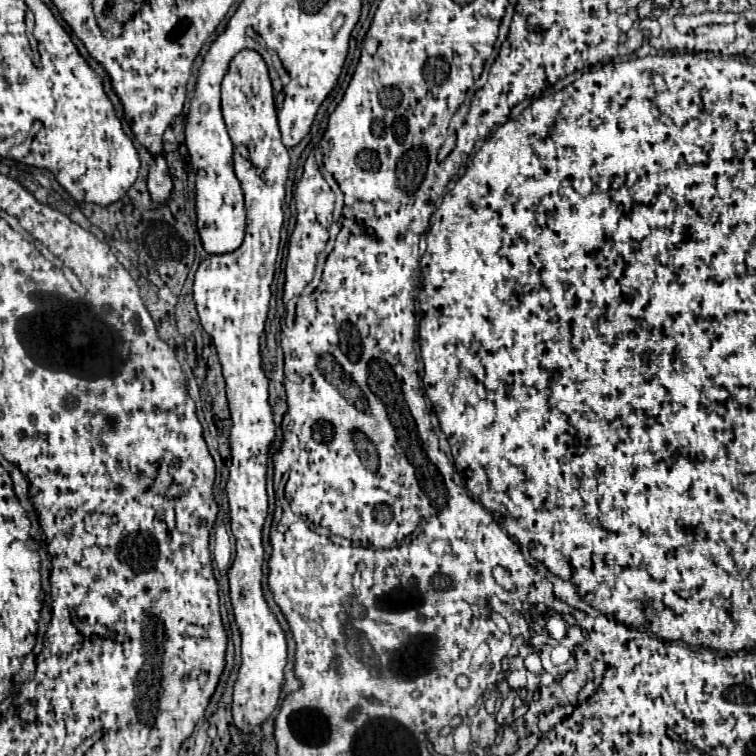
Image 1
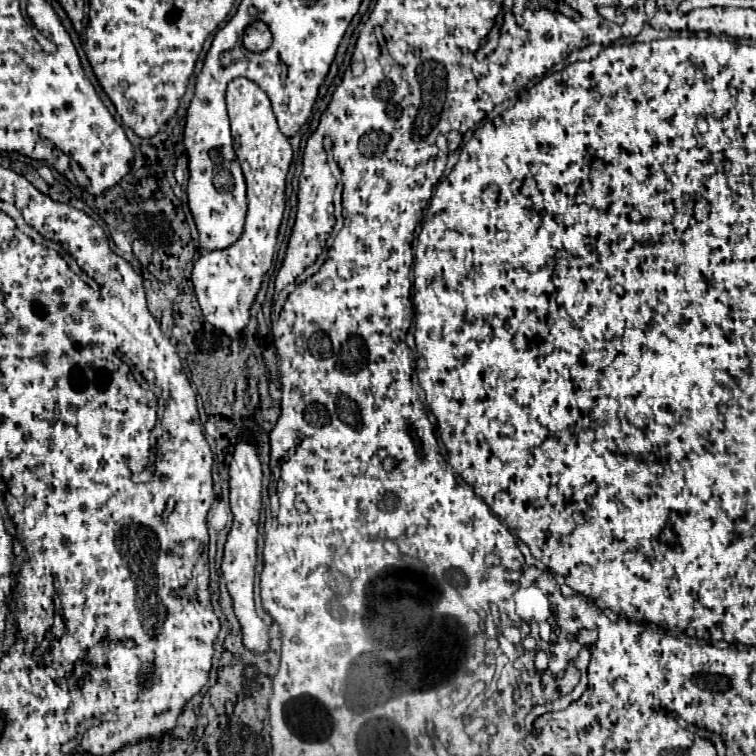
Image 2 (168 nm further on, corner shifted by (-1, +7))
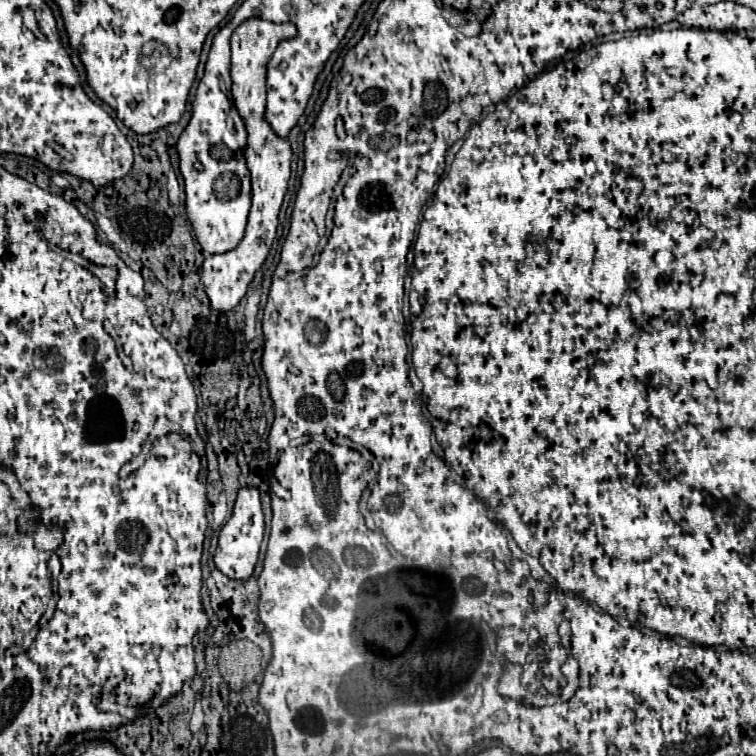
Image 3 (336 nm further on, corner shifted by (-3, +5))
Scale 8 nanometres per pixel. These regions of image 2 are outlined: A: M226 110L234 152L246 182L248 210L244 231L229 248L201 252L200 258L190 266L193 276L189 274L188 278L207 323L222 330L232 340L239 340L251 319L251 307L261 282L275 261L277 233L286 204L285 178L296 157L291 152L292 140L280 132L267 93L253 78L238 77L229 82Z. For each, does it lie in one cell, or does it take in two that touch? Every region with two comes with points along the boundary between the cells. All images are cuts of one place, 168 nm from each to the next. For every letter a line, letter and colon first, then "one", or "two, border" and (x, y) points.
A: one

